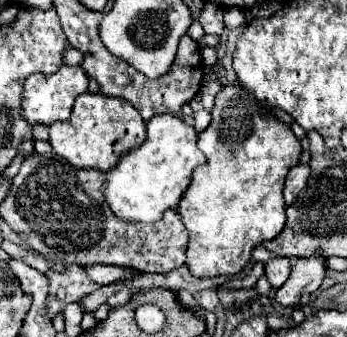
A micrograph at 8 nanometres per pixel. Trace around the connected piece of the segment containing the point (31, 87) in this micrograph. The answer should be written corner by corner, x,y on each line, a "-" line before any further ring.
61,66
55,74
33,74
25,80
25,90
23,90
23,116
29,120
29,124
53,124
57,120
65,122
71,116
73,102
79,94
87,92
89,76
81,66

